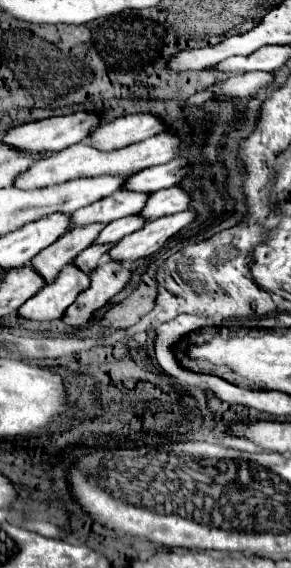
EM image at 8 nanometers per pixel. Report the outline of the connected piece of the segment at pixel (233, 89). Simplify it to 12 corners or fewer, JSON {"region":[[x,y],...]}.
{"region":[[244,72],[212,86],[214,96],[254,96],[272,72]]}

